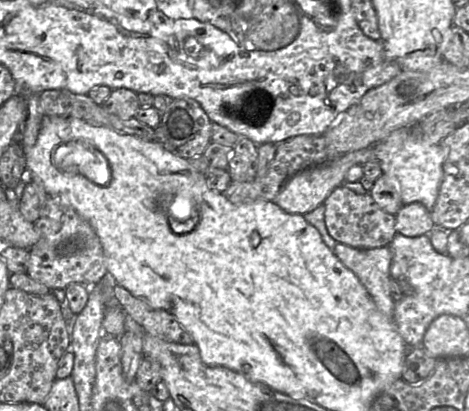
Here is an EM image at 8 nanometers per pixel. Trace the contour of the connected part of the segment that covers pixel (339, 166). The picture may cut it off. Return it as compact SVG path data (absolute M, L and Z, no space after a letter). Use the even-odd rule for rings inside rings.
M368 147L341 155L326 164L300 171L285 182L273 201L287 213L302 215L309 213L323 204L336 187L343 185L352 165L364 165L367 160L372 161L373 158L375 158L374 148Z

